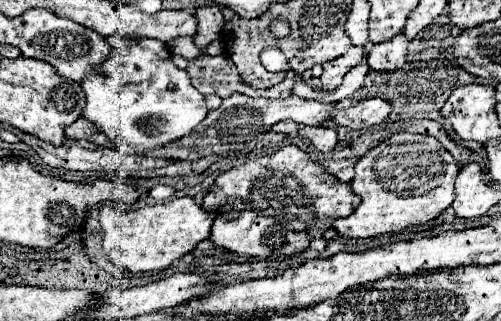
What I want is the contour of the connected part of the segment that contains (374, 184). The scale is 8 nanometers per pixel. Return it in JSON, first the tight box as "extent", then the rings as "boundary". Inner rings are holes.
{"extent":[332,132,460,238],"boundary":[[[400,132],[400,144],[380,142],[376,148],[368,150],[360,162],[356,164],[356,176],[350,182],[352,190],[362,198],[360,206],[348,218],[338,218],[332,226],[346,238],[372,238],[386,232],[402,232],[412,226],[426,224],[434,220],[442,210],[446,210],[454,202],[454,180],[460,172],[454,156],[432,136],[428,136],[428,144],[408,144],[408,132]]]}

